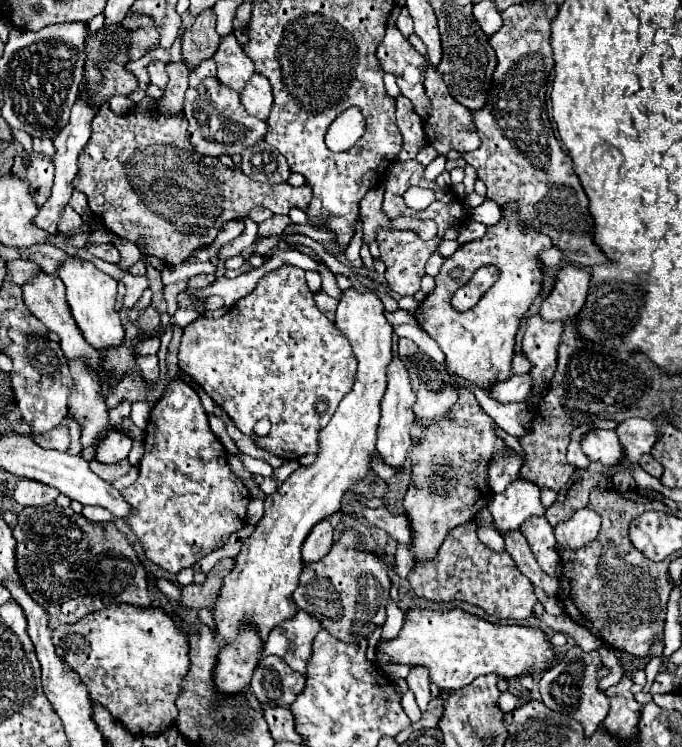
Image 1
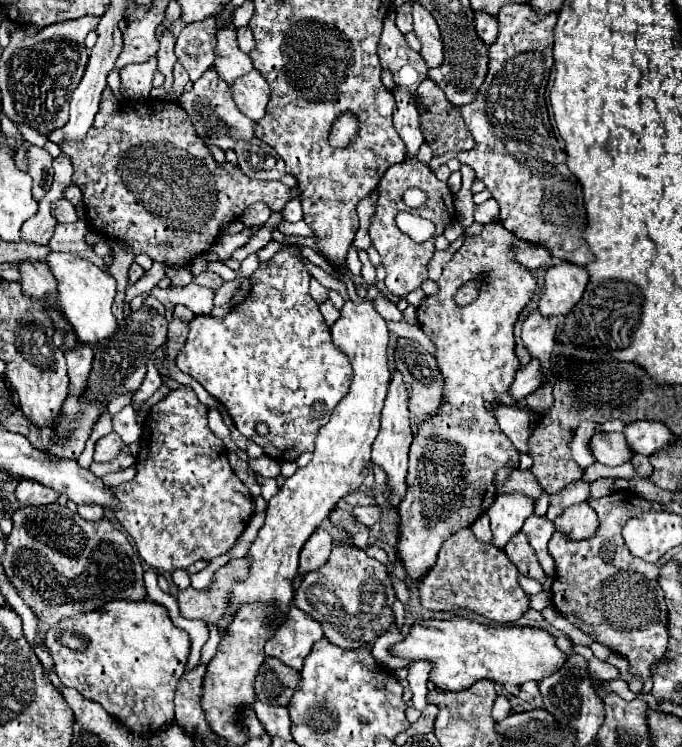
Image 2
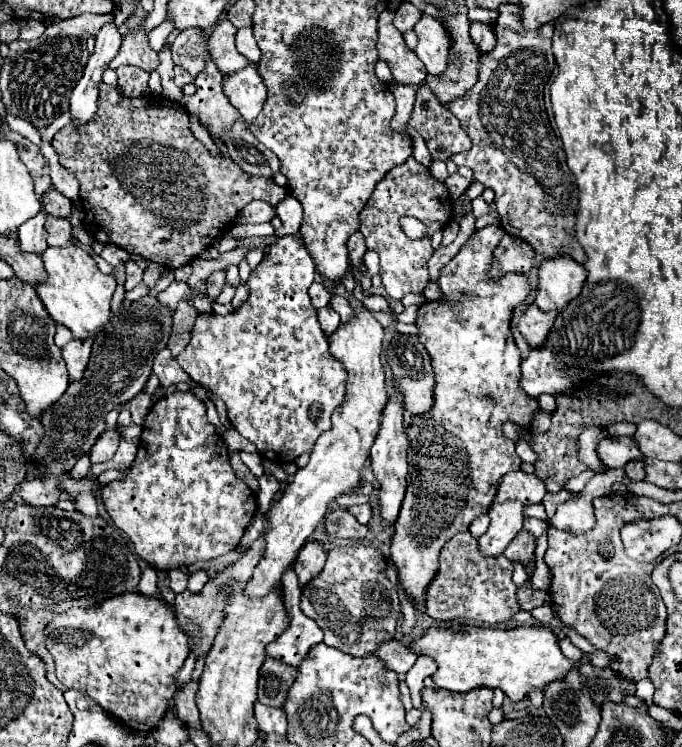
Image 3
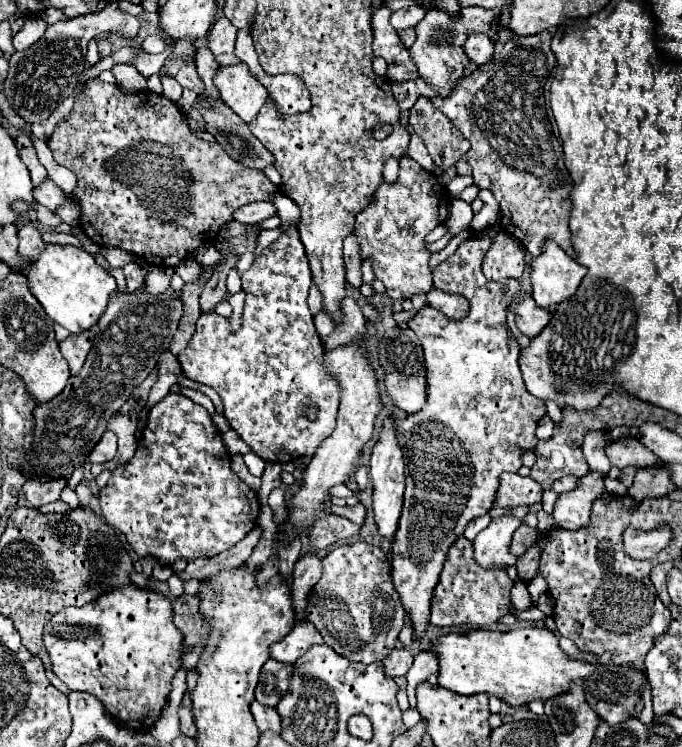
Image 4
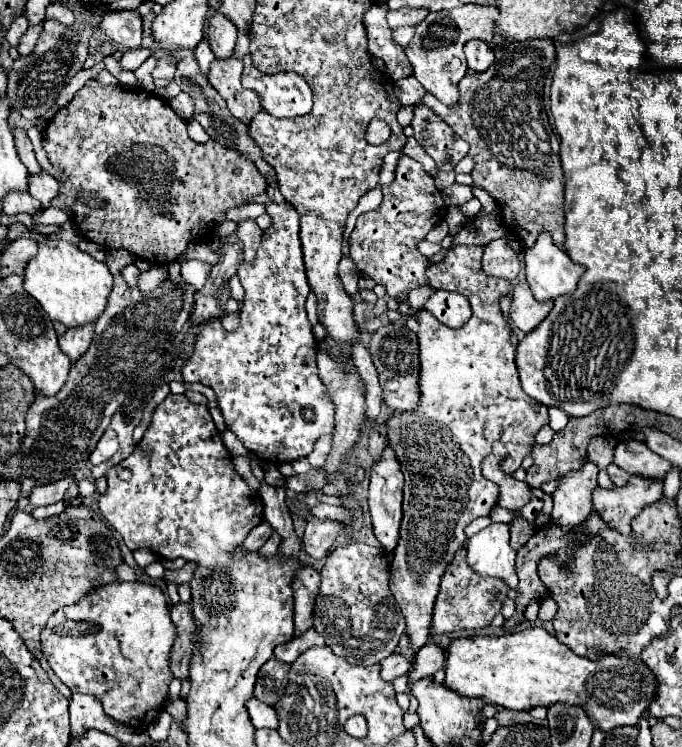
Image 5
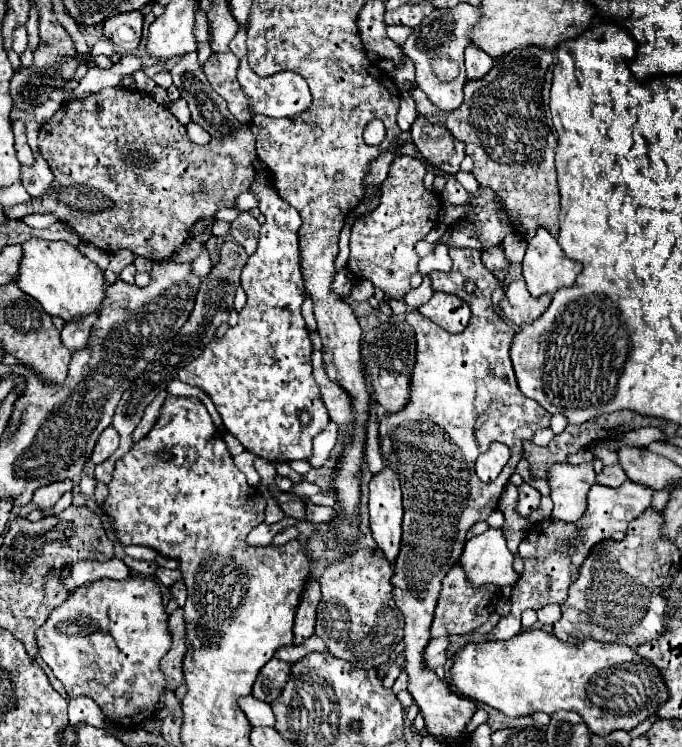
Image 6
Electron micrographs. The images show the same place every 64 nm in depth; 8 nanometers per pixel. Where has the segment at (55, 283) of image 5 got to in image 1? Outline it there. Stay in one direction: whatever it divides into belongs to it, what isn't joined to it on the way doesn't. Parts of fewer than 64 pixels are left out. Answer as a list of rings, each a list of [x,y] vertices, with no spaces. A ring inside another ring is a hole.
[[[70,258],[58,270],[60,280],[66,284],[68,304],[72,308],[72,316],[78,328],[84,332],[84,338],[94,348],[118,348],[124,344],[126,330],[116,310],[116,296],[118,296],[118,282],[98,270],[92,262],[84,262],[80,258]]]

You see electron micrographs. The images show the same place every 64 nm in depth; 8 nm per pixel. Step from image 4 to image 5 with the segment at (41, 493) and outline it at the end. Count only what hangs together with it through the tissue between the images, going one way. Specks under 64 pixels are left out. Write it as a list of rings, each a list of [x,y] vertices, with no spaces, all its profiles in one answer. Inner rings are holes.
[[[58,480],[58,482],[50,482],[50,484],[44,484],[44,486],[36,486],[32,488],[28,500],[34,504],[34,506],[48,506],[48,504],[54,504],[58,500],[64,498],[68,486],[72,484],[72,480]]]

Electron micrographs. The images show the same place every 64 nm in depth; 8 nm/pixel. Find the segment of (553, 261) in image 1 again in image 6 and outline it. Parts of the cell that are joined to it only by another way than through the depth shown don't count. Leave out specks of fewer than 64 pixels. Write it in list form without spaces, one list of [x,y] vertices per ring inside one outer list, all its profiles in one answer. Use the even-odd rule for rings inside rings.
[[[492,246],[492,248],[488,248],[488,250],[484,250],[482,252],[482,264],[490,270],[490,272],[494,272],[494,270],[502,270],[506,276],[510,274],[510,260],[506,258],[506,254],[504,254],[504,248],[502,246]]]

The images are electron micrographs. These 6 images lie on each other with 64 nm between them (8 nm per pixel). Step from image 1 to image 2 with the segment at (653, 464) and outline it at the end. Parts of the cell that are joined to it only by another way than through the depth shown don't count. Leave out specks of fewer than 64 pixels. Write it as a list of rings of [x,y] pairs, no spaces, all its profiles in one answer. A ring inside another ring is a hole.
[[[634,454],[634,456],[632,456],[632,464],[636,466],[636,470],[638,470],[638,474],[640,474],[642,478],[650,478],[650,476],[652,476],[652,472],[654,472],[654,468],[652,468],[652,464],[650,464],[648,456]]]

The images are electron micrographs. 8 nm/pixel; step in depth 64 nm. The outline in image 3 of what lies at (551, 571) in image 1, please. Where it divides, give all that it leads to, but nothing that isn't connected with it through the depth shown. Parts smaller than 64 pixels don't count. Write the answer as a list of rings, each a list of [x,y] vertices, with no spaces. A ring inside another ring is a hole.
[[[526,518],[526,530],[538,540],[540,536],[544,536],[548,532],[548,522],[538,520],[538,518]]]

